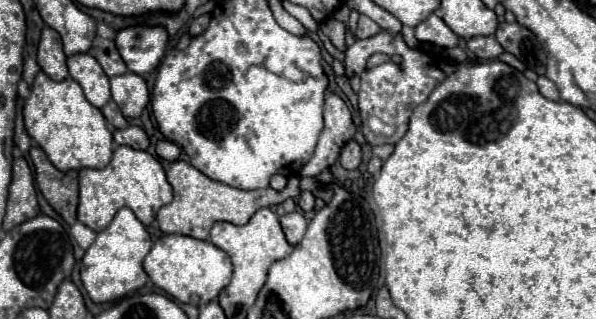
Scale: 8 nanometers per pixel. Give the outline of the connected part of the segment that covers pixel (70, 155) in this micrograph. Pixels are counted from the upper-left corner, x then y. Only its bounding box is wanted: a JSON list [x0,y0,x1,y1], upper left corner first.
[23,72,113,172]

